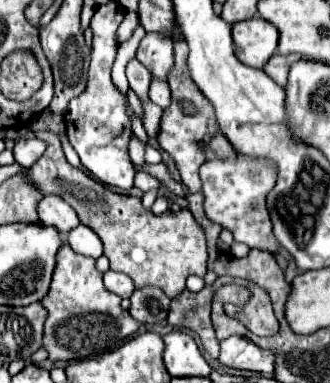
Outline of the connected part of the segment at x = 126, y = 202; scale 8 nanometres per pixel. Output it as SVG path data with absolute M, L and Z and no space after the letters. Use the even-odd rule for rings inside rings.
M36 132L36 136L46 140L48 148L28 170L28 182L34 182L44 196L56 194L76 210L80 222L92 228L102 240L104 256L110 260L110 270L130 276L136 288L156 286L170 298L178 296L186 288L186 278L190 274L206 274L206 238L190 210L178 210L176 214L164 212L156 216L142 206L140 198L116 194L80 168L70 166L54 132Z

